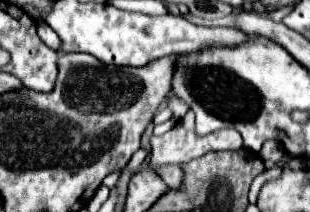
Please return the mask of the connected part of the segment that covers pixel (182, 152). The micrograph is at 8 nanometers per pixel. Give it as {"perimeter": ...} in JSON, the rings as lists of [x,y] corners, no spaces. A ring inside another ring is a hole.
{"perimeter":[[[189,110],[167,134],[151,138],[151,164],[181,164],[213,150],[239,148],[243,148],[243,140],[235,130],[217,130],[207,136],[197,136],[195,118]]]}

